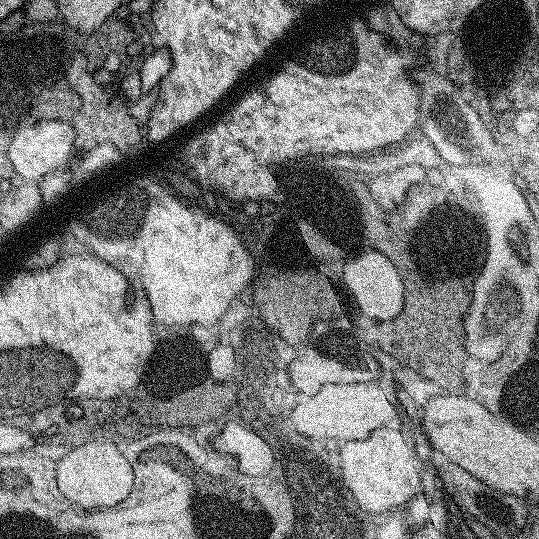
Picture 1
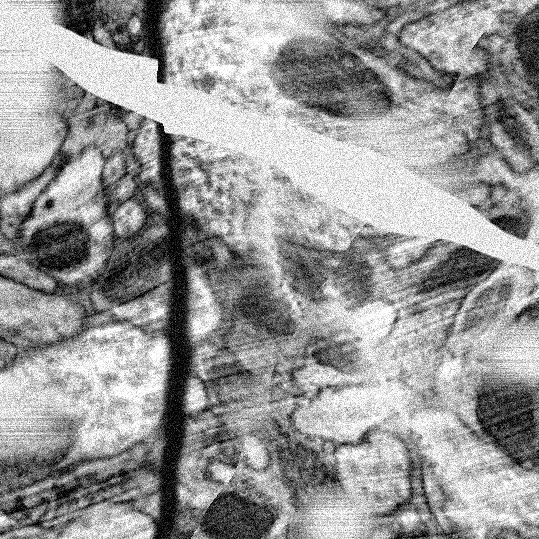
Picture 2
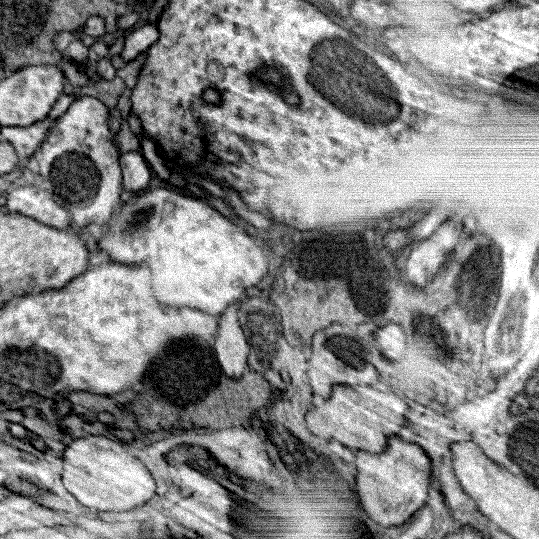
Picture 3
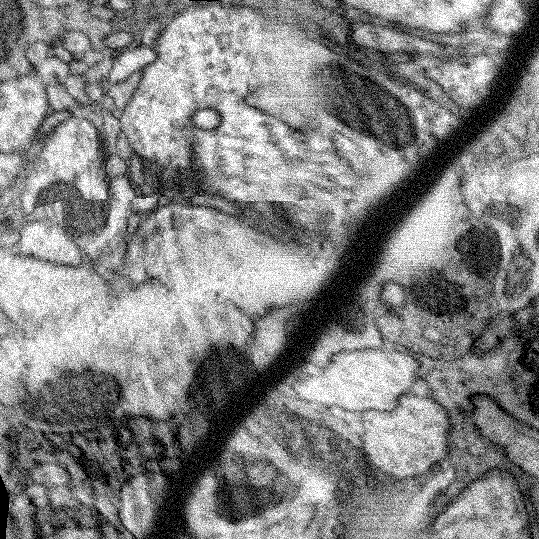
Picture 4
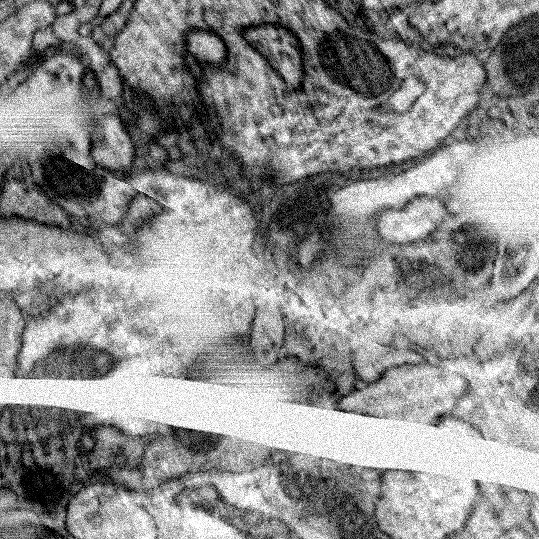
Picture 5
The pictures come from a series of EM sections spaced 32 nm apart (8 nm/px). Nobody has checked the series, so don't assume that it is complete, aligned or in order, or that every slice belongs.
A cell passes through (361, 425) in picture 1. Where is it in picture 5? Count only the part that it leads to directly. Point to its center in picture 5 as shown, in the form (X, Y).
(411, 397)

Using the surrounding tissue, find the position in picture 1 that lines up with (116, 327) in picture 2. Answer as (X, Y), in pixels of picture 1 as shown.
(99, 262)

